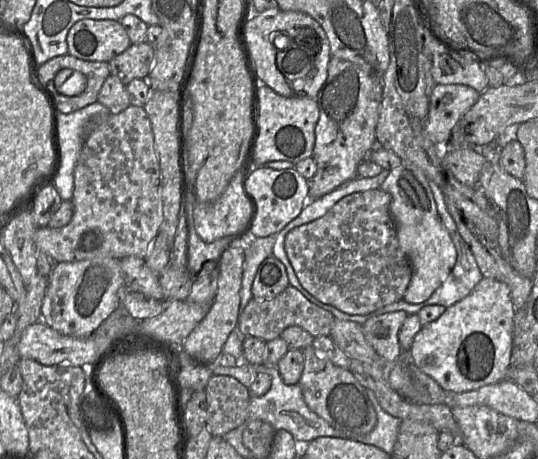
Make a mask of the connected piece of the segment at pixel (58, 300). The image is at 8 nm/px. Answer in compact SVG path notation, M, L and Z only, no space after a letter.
M96 257L74 262L58 262L49 275L47 290L42 300L40 321L64 335L73 337L90 336L120 306L119 292L123 287L121 259L119 258Z

